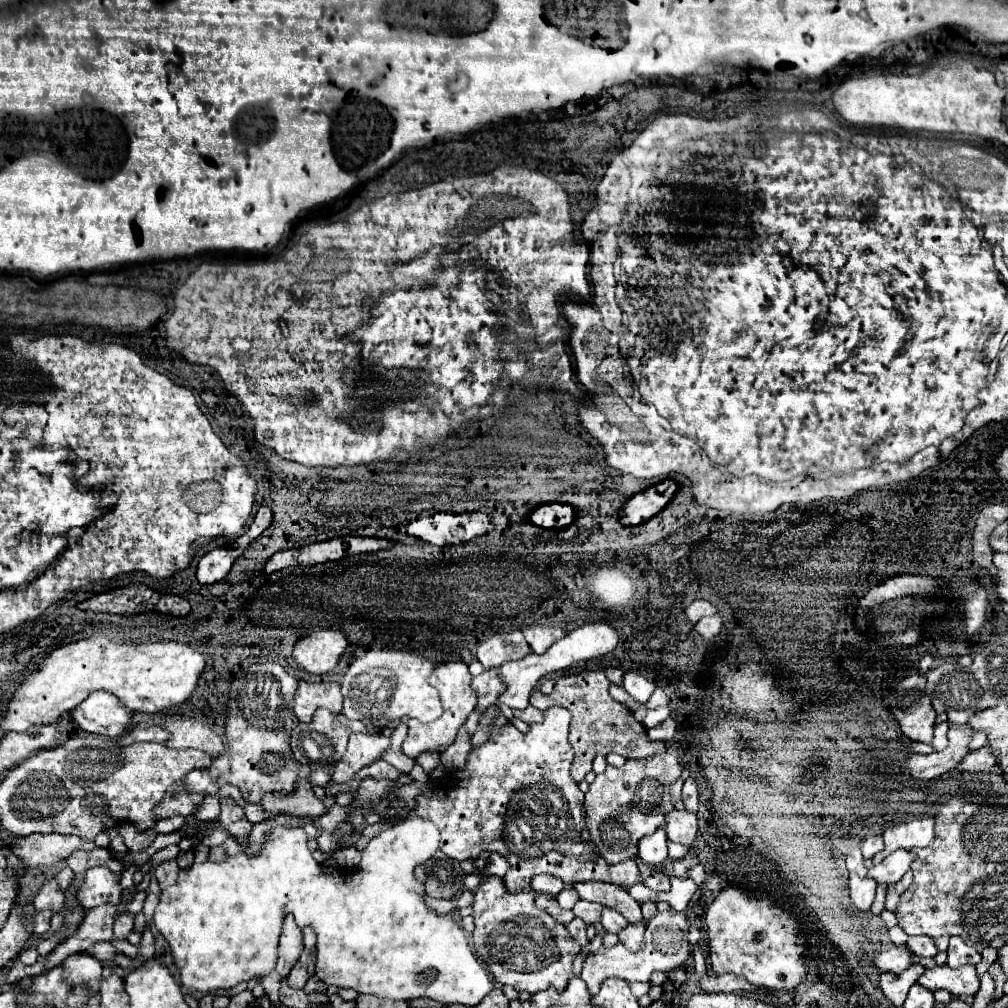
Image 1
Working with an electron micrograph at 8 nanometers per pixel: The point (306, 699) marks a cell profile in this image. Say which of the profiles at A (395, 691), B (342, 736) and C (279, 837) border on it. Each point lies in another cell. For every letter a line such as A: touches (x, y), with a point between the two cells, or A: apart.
A: touches (342, 701)
B: touches (315, 712)
C: apart

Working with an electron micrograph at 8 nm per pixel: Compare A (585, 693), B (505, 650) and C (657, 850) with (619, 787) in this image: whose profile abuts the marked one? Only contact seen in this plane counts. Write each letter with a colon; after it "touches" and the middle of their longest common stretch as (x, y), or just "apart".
A: touches (645, 757)
B: apart
C: touches (644, 836)

